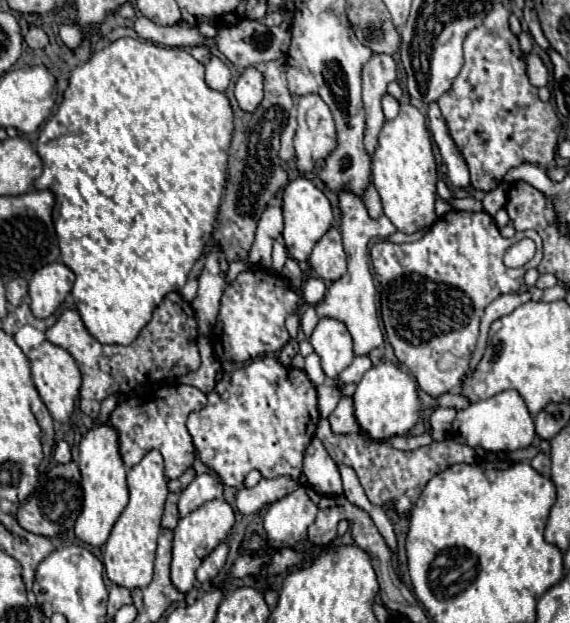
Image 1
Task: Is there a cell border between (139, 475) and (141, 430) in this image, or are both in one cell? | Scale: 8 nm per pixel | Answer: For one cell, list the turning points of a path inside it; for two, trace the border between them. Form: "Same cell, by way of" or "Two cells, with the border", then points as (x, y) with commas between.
Two cells, with the border (128, 469), (131, 468), (131, 466), (138, 464), (150, 451), (158, 450), (162, 454), (164, 460), (164, 469), (167, 480)

